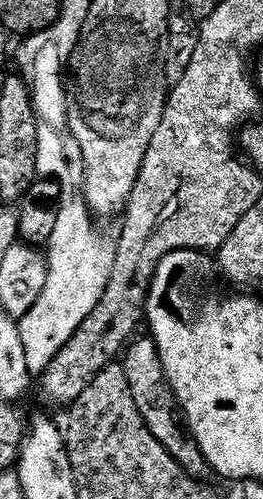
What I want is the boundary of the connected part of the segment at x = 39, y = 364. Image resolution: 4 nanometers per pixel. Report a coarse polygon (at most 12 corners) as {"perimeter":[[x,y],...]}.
{"perimeter":[[70,143],[47,282],[19,319],[23,356],[44,374],[107,288],[117,247],[93,231]]}

